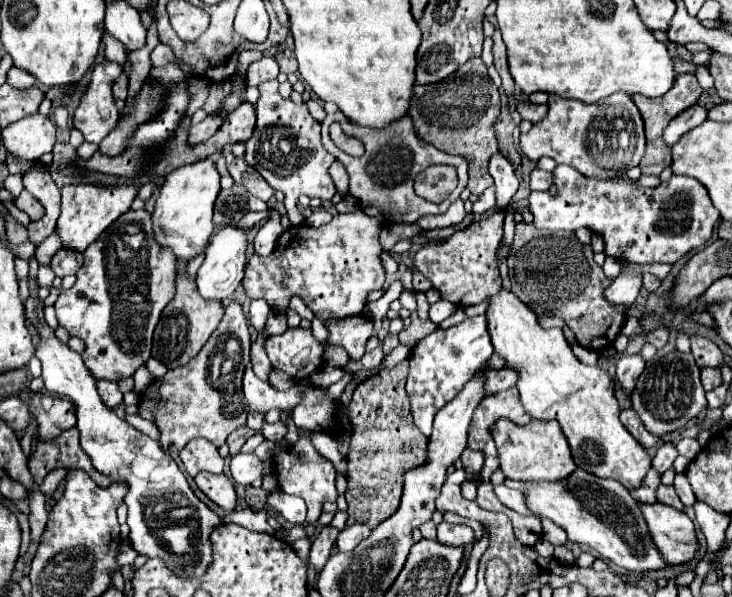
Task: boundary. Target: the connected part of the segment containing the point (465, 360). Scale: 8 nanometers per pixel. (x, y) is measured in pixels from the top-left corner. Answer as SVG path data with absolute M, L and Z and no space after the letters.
M476 316L470 320L464 320L448 330L434 330L430 336L420 340L412 354L408 356L410 372L406 382L406 396L410 400L410 410L414 424L430 436L432 420L440 408L444 408L458 392L474 378L474 374L482 368L484 362L494 354L490 336L486 332L486 318Z

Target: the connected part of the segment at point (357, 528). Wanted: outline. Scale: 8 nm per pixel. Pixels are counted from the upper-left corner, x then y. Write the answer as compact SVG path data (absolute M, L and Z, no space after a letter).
M364 524L346 526L346 528L340 532L336 546L338 546L340 552L350 552L350 550L354 550L354 546L356 546L360 540L364 540L366 536L370 536L370 528L366 528Z

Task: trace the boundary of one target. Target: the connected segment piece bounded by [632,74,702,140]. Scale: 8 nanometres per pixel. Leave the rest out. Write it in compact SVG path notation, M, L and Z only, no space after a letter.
M678 74L674 80L674 86L666 96L660 98L648 98L648 96L632 96L634 104L638 106L644 126L646 126L646 138L656 140L666 130L666 124L698 102L698 96L702 94L702 88L694 74Z

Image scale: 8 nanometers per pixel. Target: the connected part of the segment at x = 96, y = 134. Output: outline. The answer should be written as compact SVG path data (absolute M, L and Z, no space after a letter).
M102 60L94 66L92 80L86 86L74 114L74 128L78 128L86 142L100 144L118 124L118 108L112 96L112 84L122 74L122 64Z

